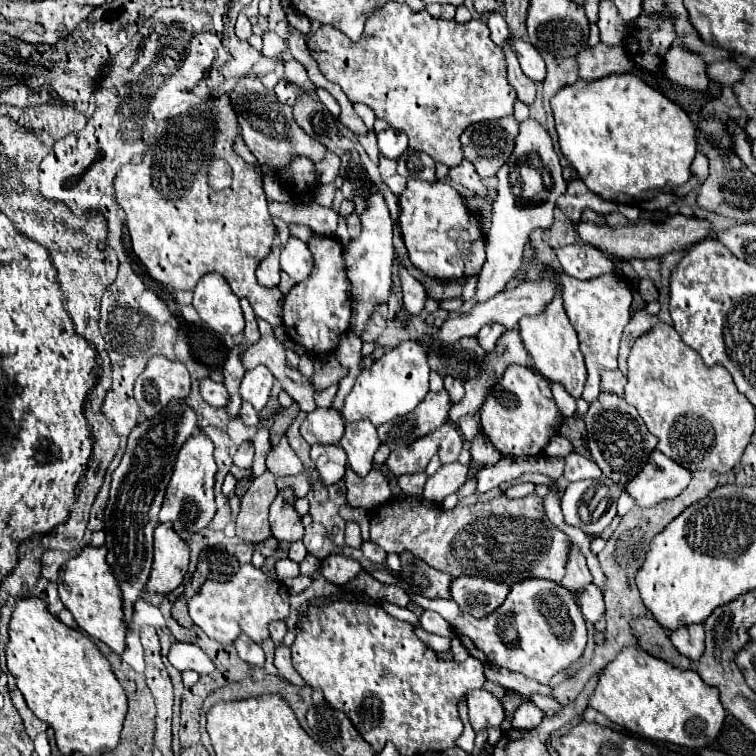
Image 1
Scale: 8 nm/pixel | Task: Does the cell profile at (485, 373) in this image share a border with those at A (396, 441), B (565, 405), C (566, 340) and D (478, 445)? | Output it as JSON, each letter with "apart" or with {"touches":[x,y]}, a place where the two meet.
{"A":{"touches":[448,412]},"B":"apart","C":{"touches":[523,344]},"D":"apart"}

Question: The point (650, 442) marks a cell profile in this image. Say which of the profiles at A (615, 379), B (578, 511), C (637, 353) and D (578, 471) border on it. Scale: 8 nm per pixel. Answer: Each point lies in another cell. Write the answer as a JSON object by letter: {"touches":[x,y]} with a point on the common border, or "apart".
{"A":{"touches":[612,392]},"B":{"touches":[612,481]},"C":{"touches":[643,420]},"D":{"touches":[597,465]}}

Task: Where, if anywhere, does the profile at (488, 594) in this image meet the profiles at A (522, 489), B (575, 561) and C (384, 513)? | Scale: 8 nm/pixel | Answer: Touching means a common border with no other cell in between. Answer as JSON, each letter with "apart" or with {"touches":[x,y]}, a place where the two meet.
{"A":"apart","B":"apart","C":{"touches":[484,577]}}

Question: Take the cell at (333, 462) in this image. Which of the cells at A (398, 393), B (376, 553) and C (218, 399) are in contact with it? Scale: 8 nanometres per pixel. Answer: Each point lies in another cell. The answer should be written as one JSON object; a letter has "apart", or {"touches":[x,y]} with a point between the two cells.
{"A":"apart","B":"apart","C":"apart"}

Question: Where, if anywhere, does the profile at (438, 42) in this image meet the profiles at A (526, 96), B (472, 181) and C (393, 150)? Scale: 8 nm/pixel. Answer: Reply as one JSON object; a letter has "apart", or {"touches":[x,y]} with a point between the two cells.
{"A":{"touches":[507,76]},"B":{"touches":[457,164]},"C":{"touches":[402,132]}}

